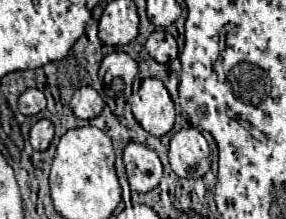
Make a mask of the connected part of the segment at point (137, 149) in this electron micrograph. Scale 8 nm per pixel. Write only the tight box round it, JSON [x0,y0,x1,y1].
[123,142,163,192]

